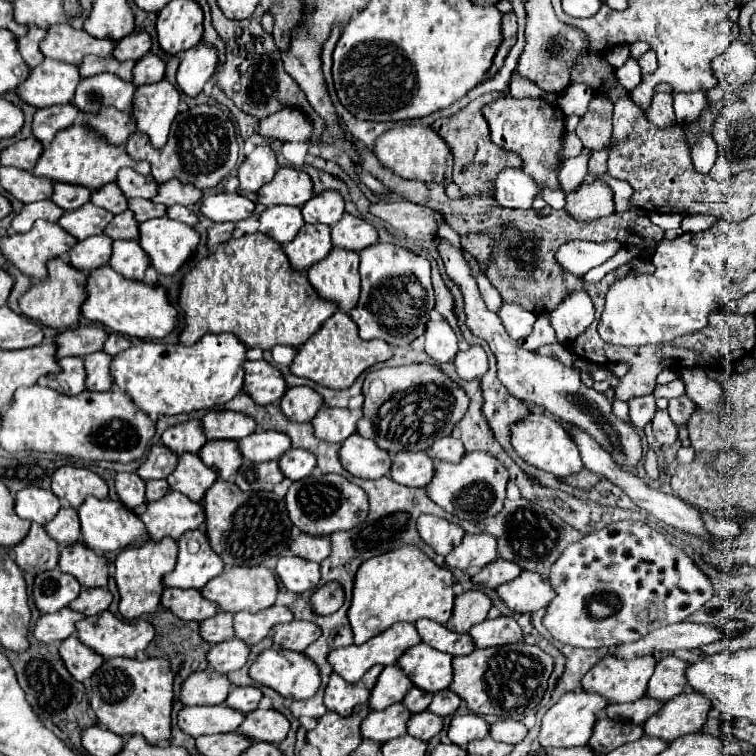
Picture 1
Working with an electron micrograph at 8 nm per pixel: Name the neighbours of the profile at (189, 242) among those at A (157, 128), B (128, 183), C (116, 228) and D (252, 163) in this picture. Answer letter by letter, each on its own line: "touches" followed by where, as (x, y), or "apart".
A: apart
B: apart
C: touches (138, 231)
D: apart

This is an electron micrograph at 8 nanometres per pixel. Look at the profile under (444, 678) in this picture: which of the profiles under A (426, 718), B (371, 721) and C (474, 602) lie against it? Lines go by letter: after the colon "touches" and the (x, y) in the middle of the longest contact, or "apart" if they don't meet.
A: apart
B: apart
C: apart

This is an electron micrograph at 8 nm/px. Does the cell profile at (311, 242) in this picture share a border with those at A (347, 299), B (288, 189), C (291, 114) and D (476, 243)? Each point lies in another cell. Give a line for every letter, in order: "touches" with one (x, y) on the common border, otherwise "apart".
A: touches (320, 260)
B: apart
C: apart
D: apart

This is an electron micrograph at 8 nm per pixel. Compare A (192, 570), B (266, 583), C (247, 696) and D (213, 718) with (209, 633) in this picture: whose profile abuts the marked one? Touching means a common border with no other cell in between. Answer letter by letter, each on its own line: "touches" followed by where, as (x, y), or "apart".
A: apart
B: touches (227, 611)
C: apart
D: apart

